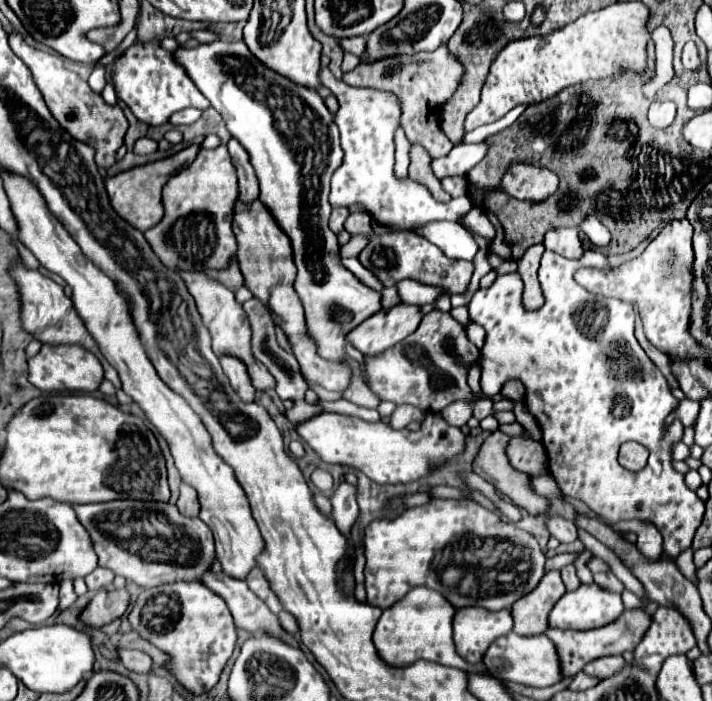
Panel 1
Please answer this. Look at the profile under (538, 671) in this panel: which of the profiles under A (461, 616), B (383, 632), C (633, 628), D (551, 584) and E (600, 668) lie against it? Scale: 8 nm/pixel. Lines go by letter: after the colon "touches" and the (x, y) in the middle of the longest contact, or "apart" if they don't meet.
A: touches (492, 643)
B: touches (487, 668)
C: touches (557, 654)
D: touches (526, 635)
E: apart

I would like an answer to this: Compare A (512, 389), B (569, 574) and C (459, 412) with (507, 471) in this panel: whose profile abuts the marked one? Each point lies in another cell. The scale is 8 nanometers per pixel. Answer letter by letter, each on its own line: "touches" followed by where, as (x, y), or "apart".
A: apart
B: apart
C: apart

